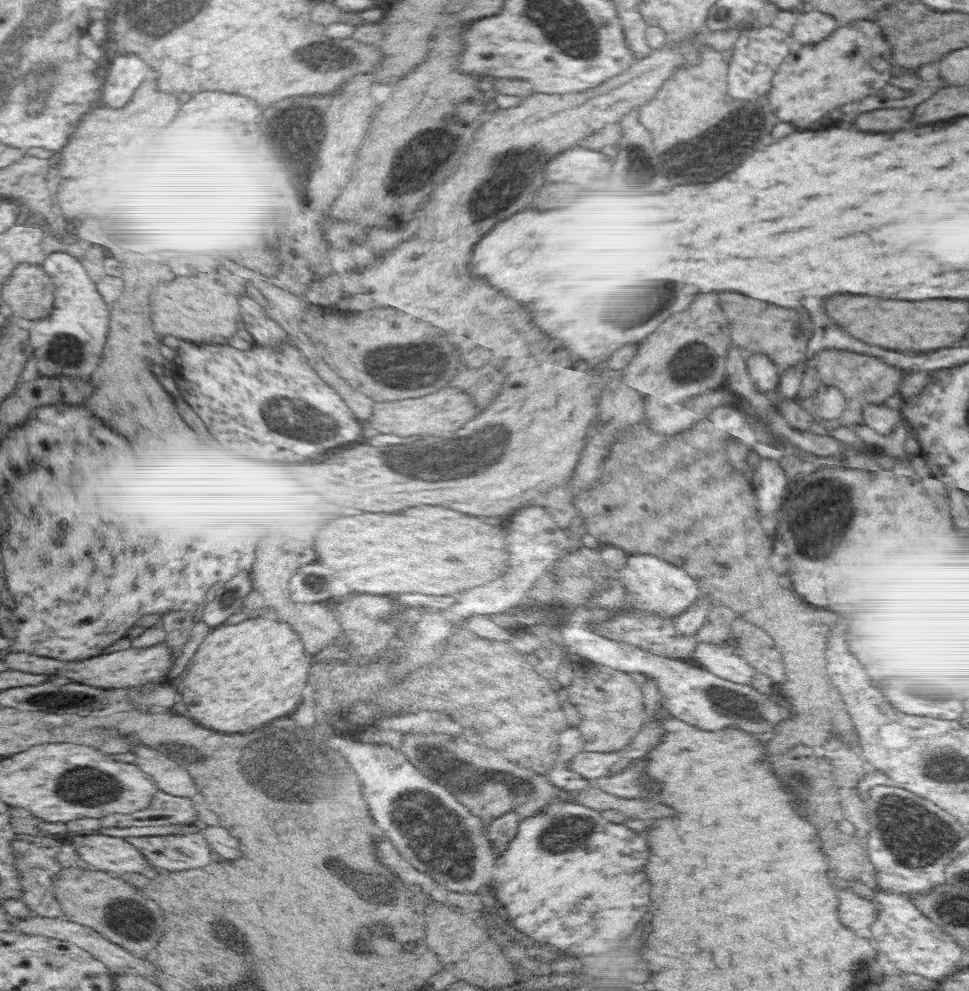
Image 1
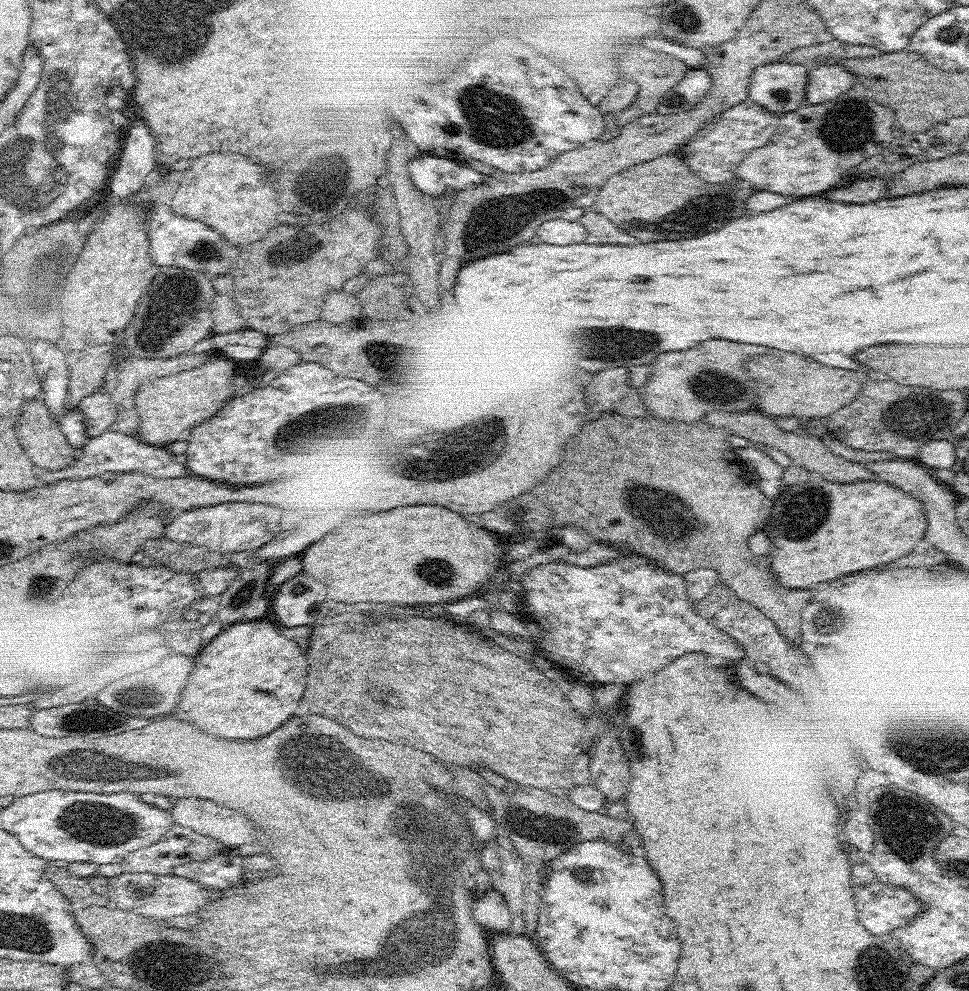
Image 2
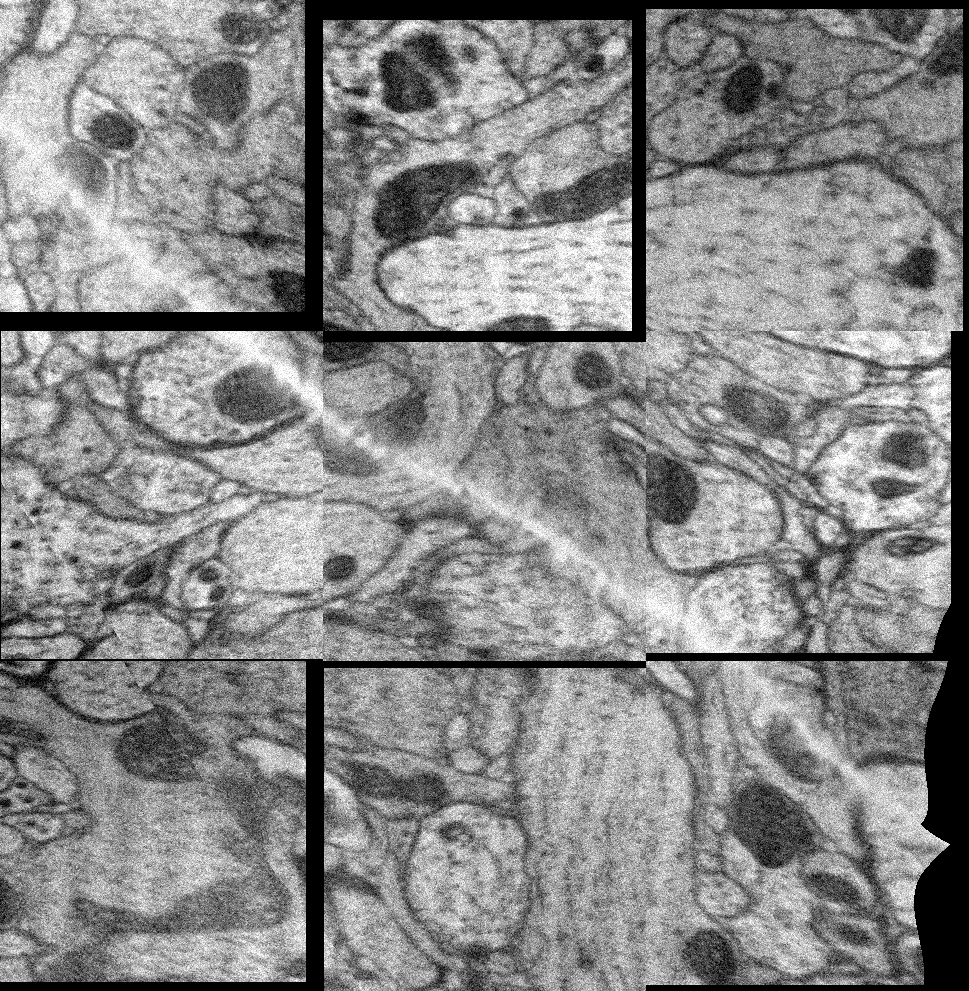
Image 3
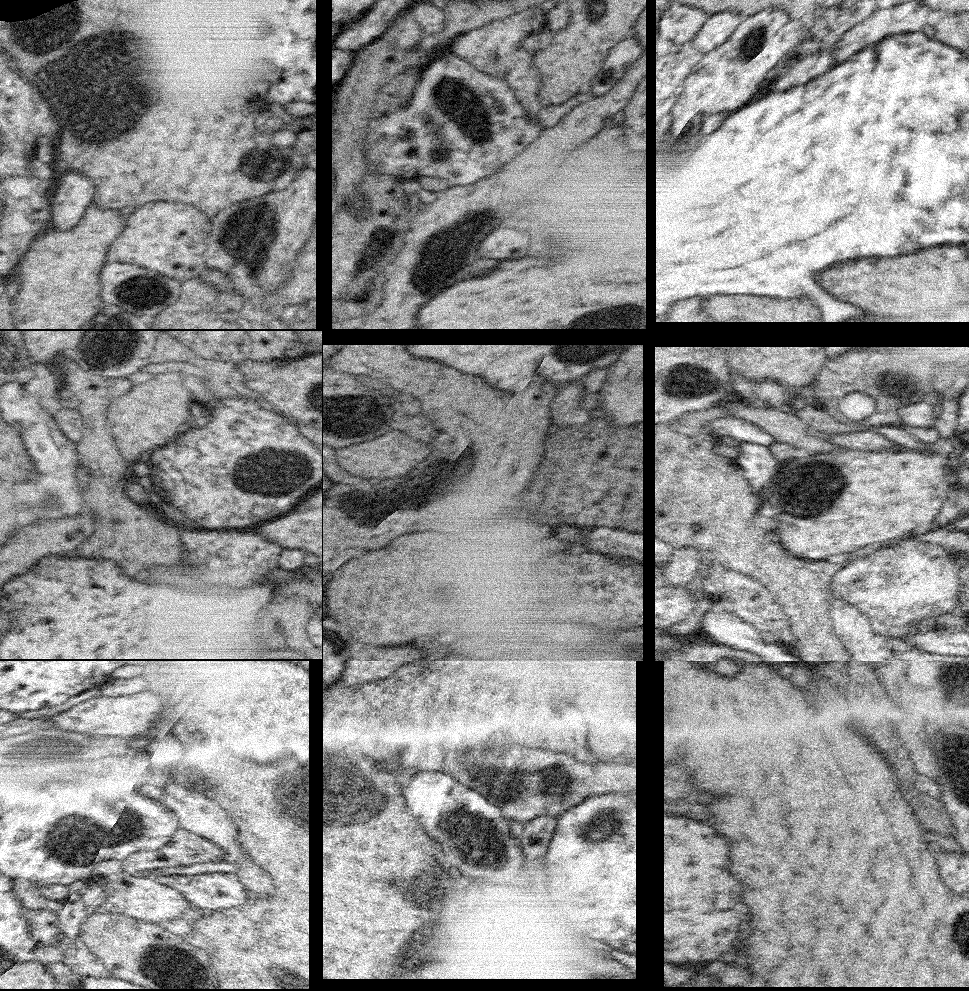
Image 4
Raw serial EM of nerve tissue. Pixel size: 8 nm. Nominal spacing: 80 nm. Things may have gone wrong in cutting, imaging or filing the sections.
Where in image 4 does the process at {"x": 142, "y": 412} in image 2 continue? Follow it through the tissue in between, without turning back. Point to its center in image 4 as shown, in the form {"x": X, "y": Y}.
{"x": 143, "y": 421}

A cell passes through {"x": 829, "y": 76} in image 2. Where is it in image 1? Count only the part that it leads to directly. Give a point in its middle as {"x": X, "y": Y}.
{"x": 808, "y": 29}

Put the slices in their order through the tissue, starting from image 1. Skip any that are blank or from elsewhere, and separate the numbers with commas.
1, 4, 3, 2

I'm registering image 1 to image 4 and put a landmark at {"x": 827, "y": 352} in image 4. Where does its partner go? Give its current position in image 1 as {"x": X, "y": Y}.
{"x": 811, "y": 343}

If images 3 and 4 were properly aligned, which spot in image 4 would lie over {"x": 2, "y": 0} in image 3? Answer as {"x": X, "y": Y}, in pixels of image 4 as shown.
{"x": 12, "y": 196}

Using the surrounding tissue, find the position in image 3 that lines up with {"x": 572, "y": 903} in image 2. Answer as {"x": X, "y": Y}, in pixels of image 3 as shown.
{"x": 434, "y": 865}

